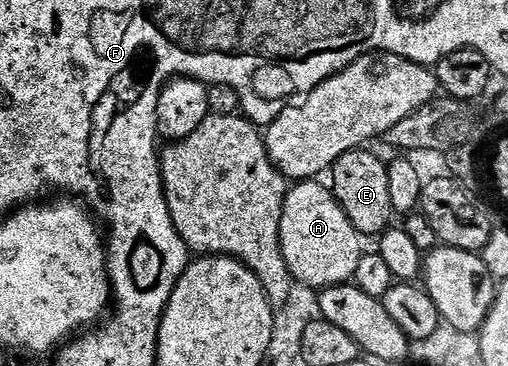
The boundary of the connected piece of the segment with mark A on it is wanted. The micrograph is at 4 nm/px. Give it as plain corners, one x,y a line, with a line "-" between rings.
304,180
294,184
286,192
280,218
280,245
288,271
294,282
316,291
352,282
365,254
362,235
353,227
332,190
320,183

